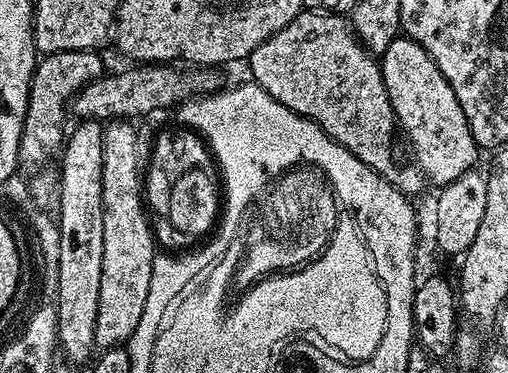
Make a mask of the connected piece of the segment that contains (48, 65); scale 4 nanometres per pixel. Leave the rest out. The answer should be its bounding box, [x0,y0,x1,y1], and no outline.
[19,50,106,172]

